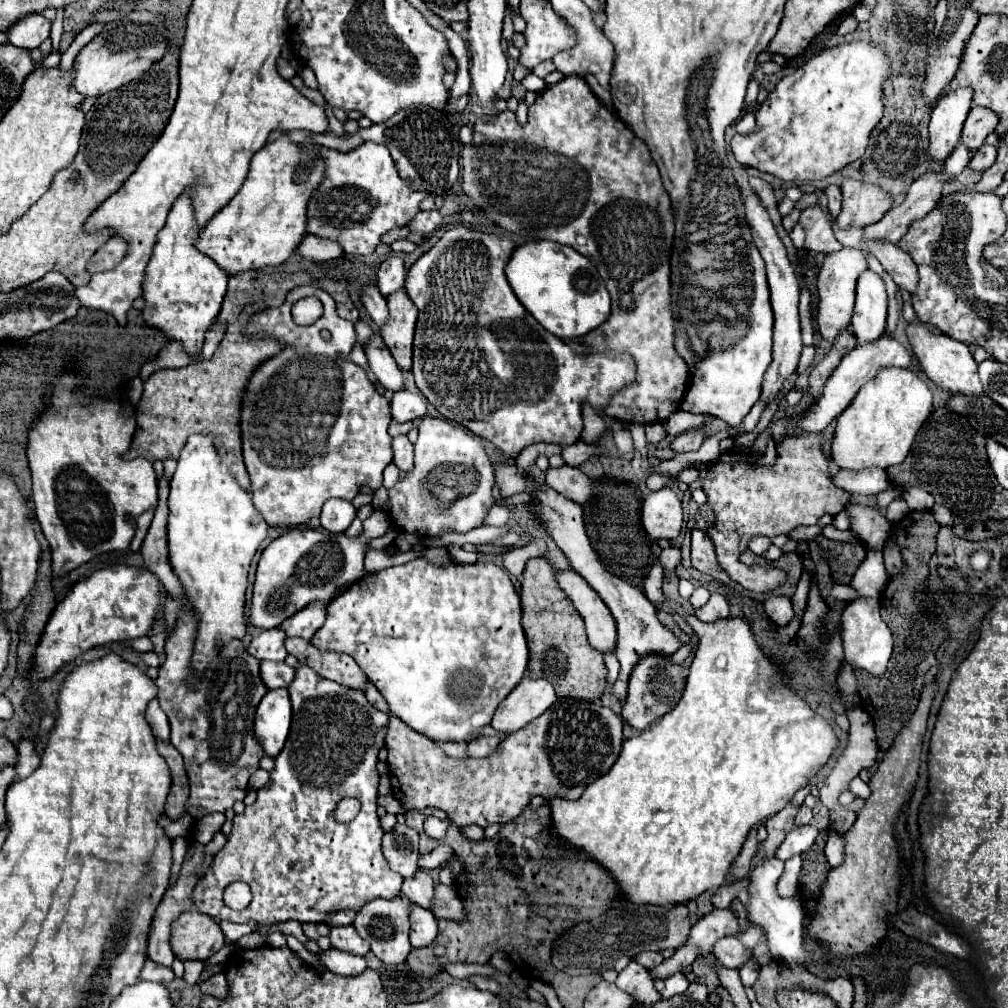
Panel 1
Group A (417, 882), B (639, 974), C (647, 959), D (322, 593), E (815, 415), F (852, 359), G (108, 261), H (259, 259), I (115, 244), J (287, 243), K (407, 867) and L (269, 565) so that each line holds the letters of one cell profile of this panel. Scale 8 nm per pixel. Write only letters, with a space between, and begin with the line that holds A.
A
B
C
D L
E F
G I
H J
K

